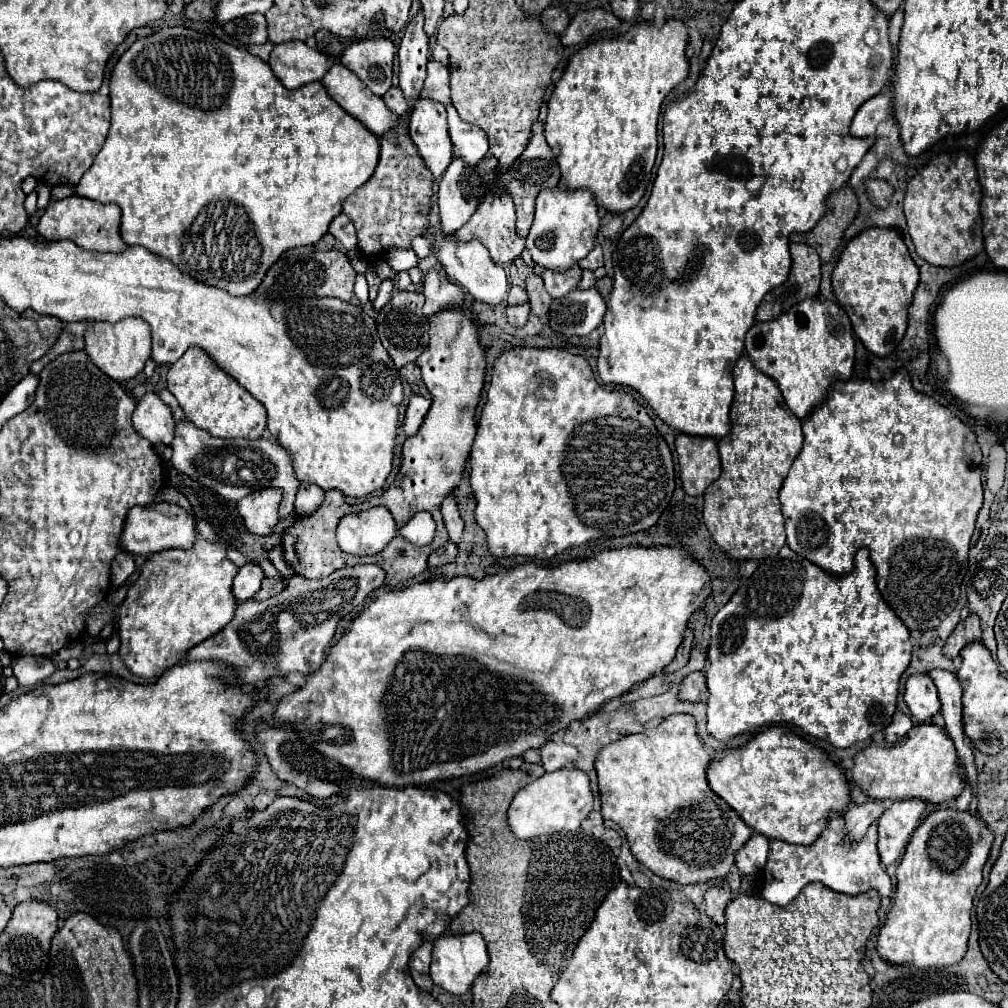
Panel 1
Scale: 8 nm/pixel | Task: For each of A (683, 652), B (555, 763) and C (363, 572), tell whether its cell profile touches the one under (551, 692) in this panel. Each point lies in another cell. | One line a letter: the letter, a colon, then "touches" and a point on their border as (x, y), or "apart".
A: touches (676, 650)
B: touches (546, 742)
C: touches (318, 667)

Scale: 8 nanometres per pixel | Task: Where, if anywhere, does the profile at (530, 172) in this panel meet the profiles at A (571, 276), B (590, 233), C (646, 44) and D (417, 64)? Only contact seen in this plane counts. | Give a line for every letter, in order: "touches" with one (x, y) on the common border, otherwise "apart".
A: apart
B: touches (535, 205)
C: touches (552, 152)
D: apart

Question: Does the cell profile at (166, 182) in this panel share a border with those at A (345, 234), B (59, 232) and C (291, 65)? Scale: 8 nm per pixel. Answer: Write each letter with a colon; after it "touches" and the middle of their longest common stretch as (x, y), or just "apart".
A: touches (332, 220)
B: touches (108, 203)
C: touches (282, 82)

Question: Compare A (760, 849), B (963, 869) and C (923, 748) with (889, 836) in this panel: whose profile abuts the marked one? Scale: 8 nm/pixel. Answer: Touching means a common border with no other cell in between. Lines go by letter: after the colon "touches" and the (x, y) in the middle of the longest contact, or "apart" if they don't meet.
A: apart
B: touches (909, 839)
C: touches (911, 798)

